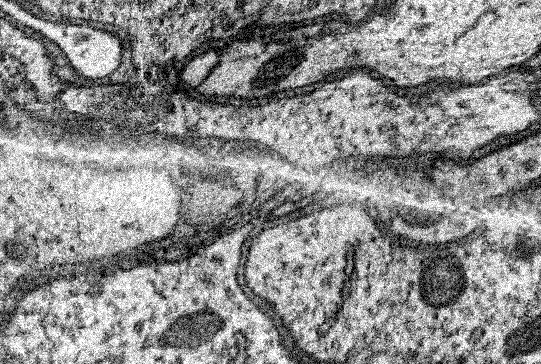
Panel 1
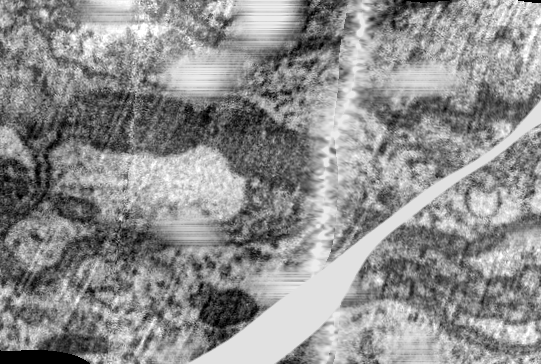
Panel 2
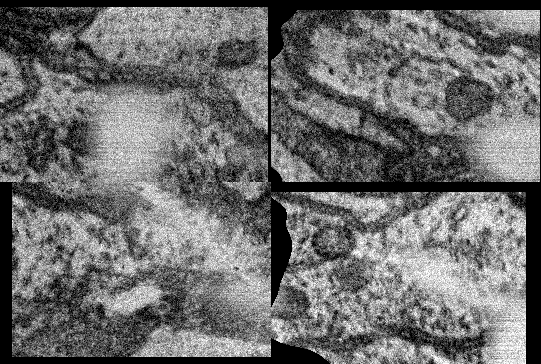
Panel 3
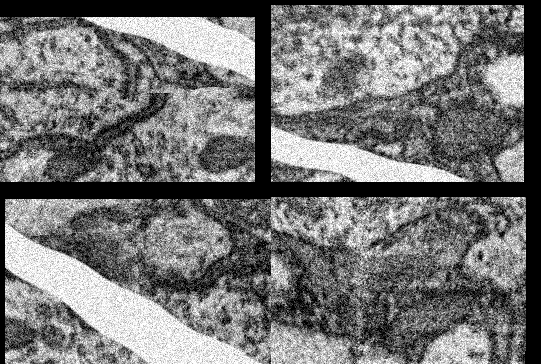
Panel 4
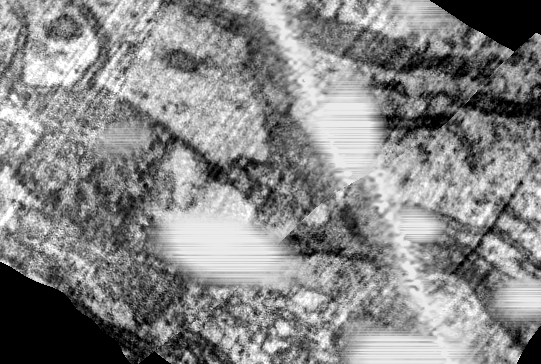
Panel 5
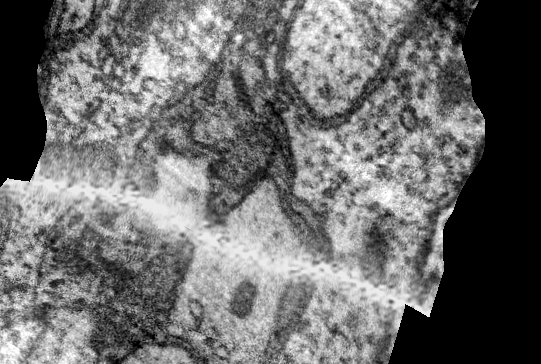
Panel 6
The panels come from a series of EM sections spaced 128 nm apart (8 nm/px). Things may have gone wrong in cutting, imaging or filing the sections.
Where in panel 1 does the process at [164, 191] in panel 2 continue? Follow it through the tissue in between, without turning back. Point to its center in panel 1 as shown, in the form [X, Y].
[26, 217]

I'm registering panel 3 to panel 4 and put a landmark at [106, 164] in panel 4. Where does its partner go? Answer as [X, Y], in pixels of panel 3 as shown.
[472, 353]

